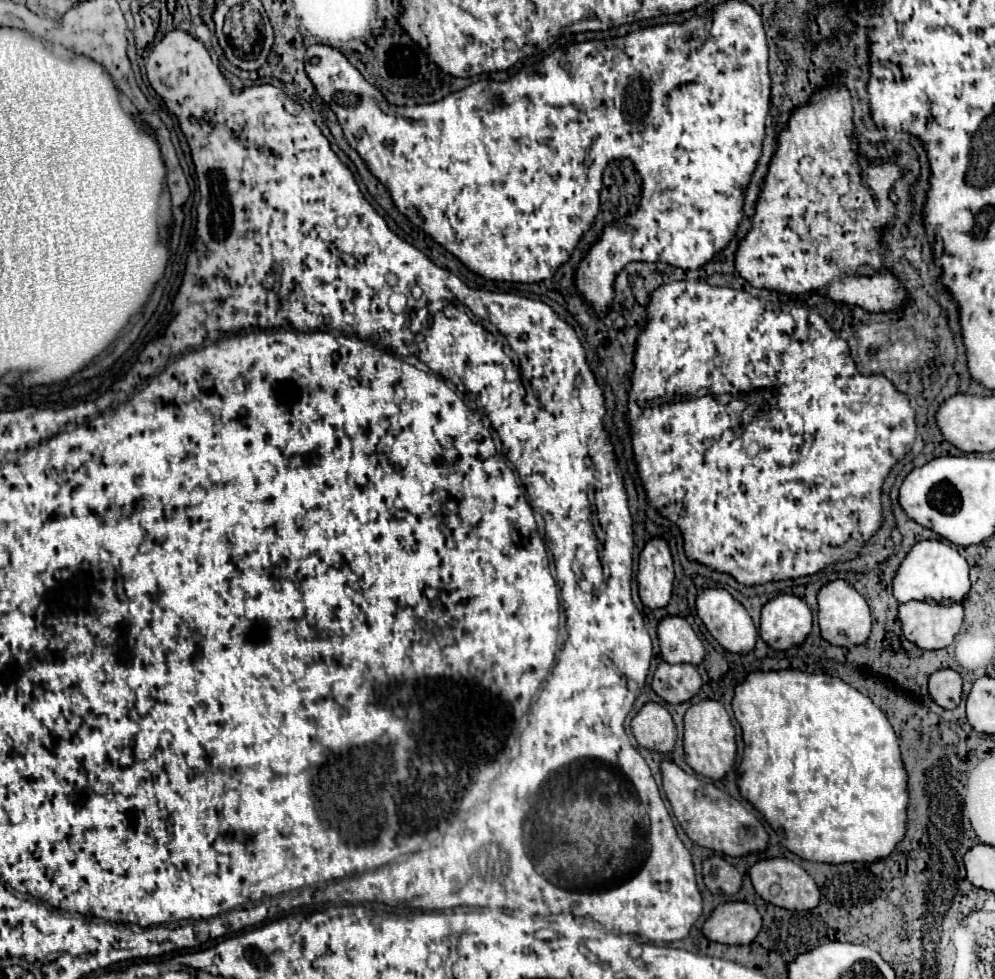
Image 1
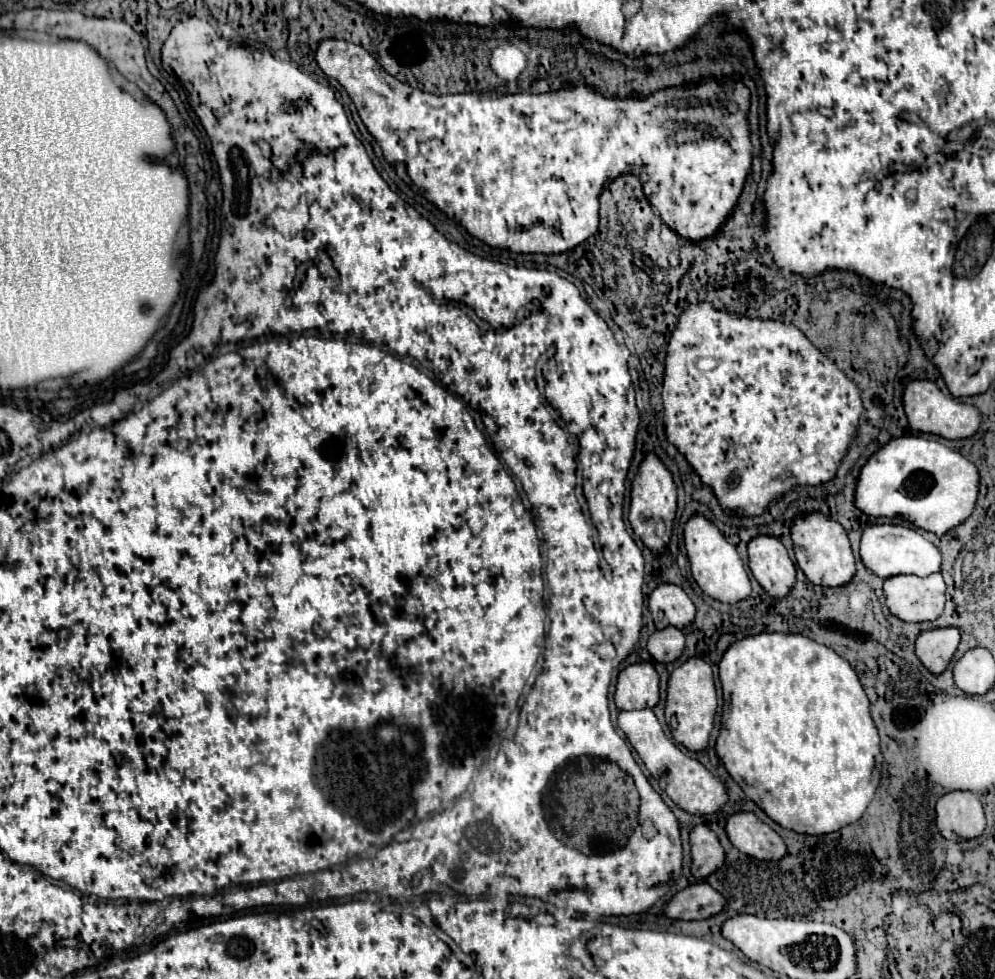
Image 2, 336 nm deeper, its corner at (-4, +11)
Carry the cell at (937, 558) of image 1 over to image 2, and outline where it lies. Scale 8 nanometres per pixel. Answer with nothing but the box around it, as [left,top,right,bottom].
[861,525,941,579]

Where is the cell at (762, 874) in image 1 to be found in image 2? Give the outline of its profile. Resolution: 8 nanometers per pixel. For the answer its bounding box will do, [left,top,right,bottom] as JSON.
[725,811,787,861]

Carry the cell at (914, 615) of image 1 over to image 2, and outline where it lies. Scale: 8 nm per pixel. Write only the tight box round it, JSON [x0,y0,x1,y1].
[883,573,945,621]

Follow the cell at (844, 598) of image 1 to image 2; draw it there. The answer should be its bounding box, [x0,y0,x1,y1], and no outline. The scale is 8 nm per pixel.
[791,511,855,587]

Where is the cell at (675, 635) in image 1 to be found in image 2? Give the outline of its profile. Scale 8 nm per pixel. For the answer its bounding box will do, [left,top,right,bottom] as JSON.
[649,583,695,629]

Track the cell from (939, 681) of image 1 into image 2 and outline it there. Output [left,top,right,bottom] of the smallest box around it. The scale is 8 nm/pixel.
[915,627,959,675]

